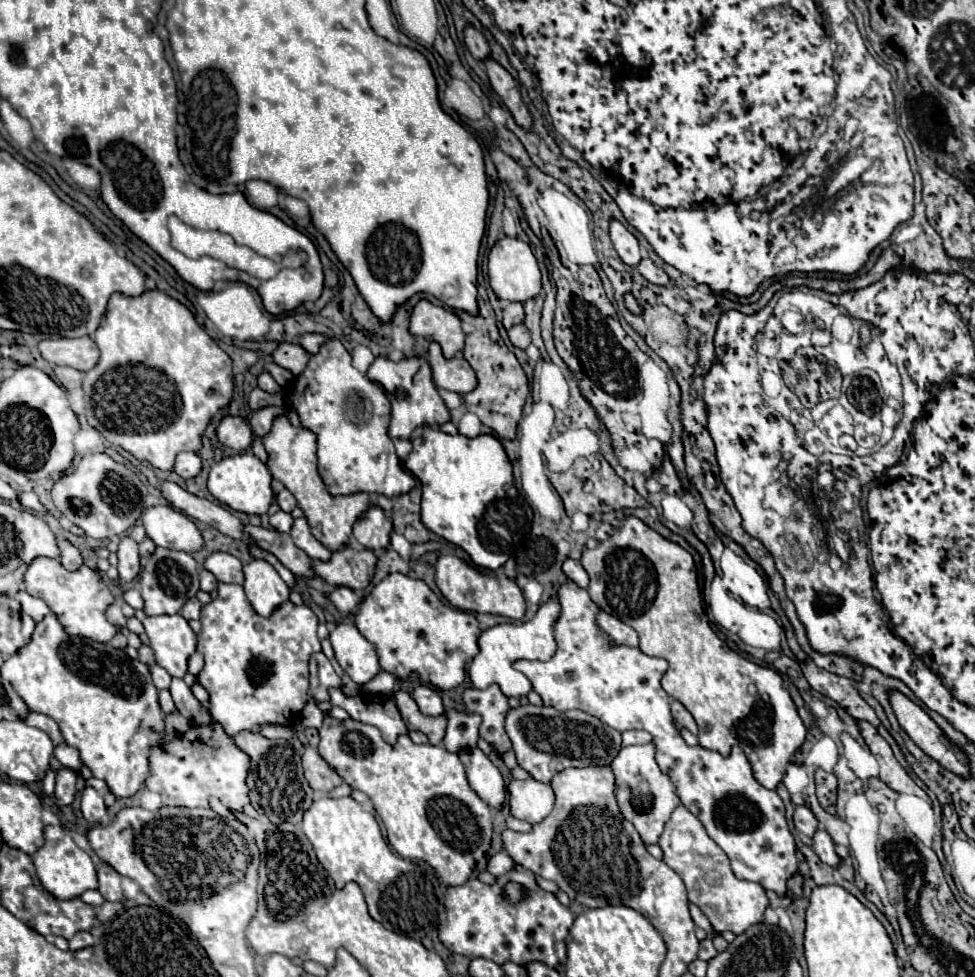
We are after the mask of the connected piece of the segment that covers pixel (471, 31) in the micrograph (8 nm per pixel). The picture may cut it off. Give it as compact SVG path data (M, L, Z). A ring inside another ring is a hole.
M471 25L465 27L465 45L471 51L471 55L475 59L479 59L479 61L485 61L485 59L491 57L491 49L489 49L487 39L475 27L471 27Z

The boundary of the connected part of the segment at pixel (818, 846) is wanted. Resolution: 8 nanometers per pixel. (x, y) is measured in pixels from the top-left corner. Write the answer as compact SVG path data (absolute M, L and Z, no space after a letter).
M819 829L819 831L813 835L813 845L811 845L811 847L817 851L819 859L821 859L823 863L827 863L829 867L839 867L839 865L841 865L841 859L839 859L839 855L835 853L835 843L833 843L831 835L829 835L825 829Z

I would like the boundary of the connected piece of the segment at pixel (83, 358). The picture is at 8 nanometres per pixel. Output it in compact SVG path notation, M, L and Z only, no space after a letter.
M91 337L43 339L39 351L51 365L67 365L77 371L89 371L99 361L99 347Z

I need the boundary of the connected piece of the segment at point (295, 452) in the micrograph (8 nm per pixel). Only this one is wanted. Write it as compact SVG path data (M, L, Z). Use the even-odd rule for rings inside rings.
M279 415L273 421L271 431L263 437L267 449L267 467L271 475L281 481L297 499L303 509L313 535L331 551L337 551L349 543L351 527L355 519L369 507L367 493L357 495L329 495L319 471L317 471L317 437L305 427L293 427L287 415Z

